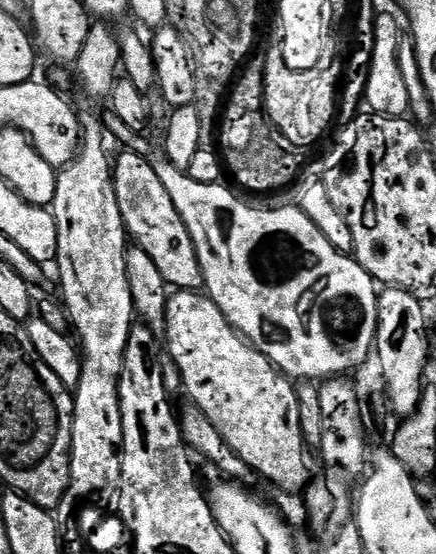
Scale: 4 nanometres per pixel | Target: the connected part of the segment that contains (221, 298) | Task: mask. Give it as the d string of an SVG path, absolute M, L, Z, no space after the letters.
M157 149L151 153L148 152L147 158L155 169L155 177L159 177L159 181L163 181L163 189L167 189L175 209L179 209L179 217L183 217L183 225L187 225L187 233L191 235L201 272L205 278L204 290L213 303L219 307L229 324L243 335L252 347L259 349L259 353L263 353L263 357L267 357L267 361L274 363L280 374L288 375L294 381L324 381L337 376L348 376L356 367L363 366L368 359L370 362L371 352L377 341L379 287L375 280L357 263L352 254L337 251L335 245L331 245L331 241L327 241L327 237L323 237L323 233L319 233L319 229L315 229L315 221L311 221L311 217L307 217L307 213L303 213L296 205L290 205L290 207L252 207L251 204L244 203L236 195L236 193L238 194L236 190L233 190L234 192L228 191L224 187L224 182L204 184L202 181L193 180L188 173L175 169L175 165L171 165L164 150Z

